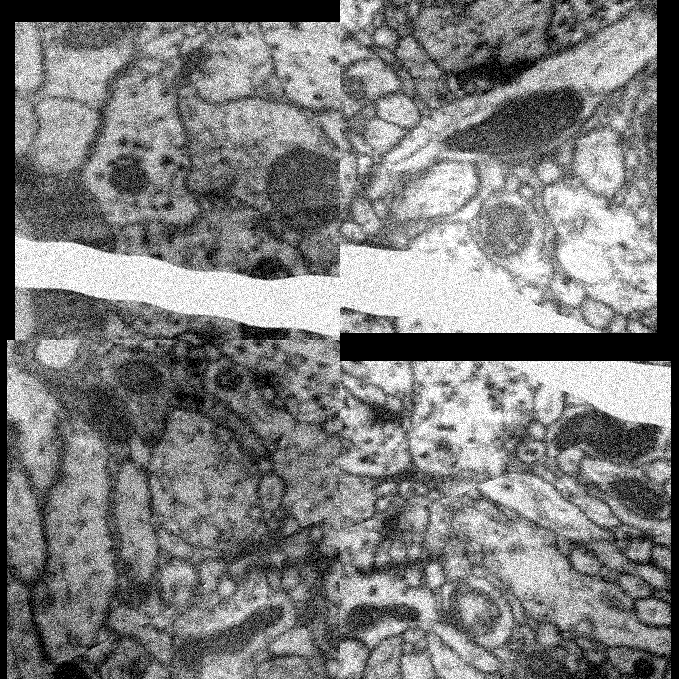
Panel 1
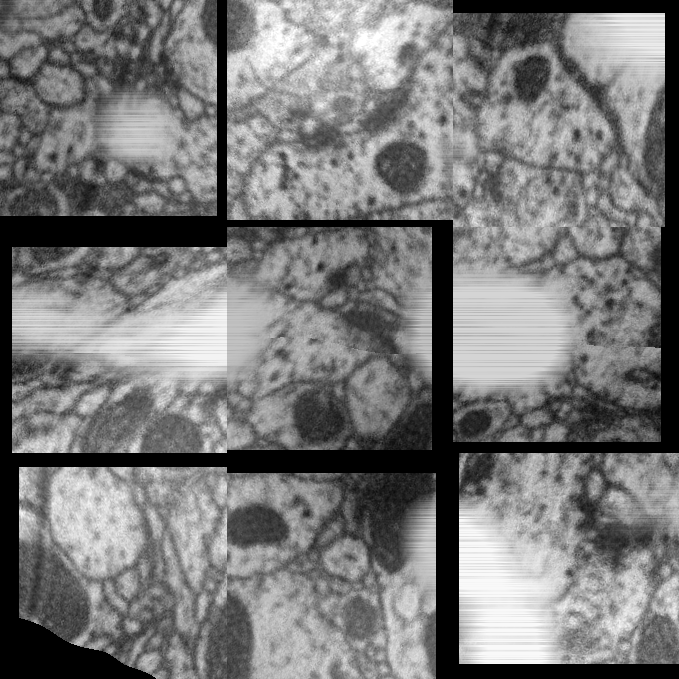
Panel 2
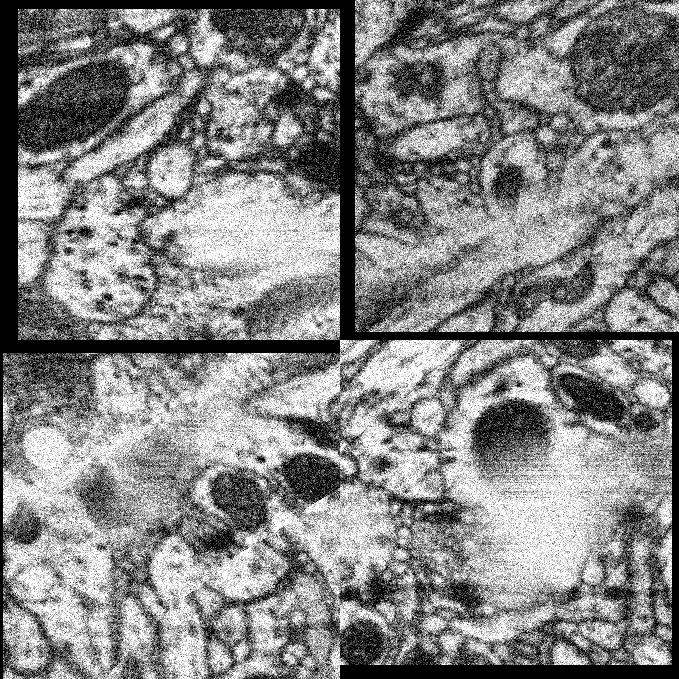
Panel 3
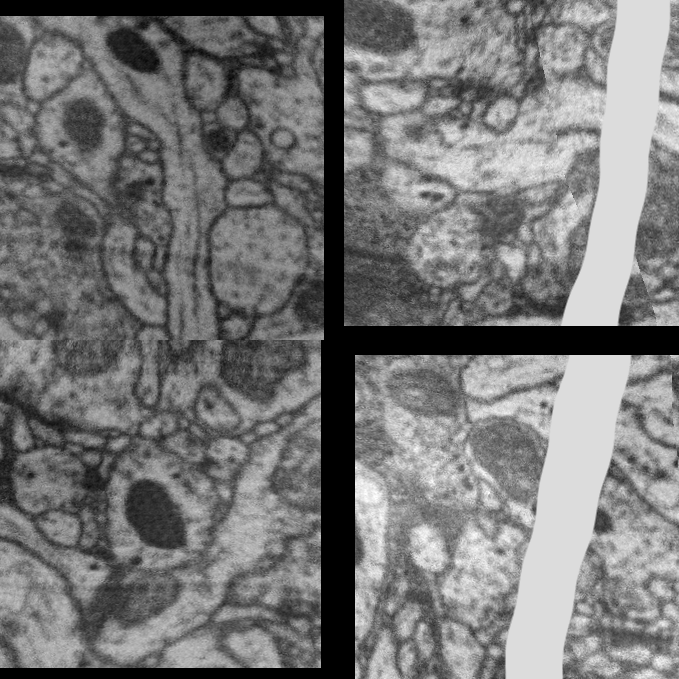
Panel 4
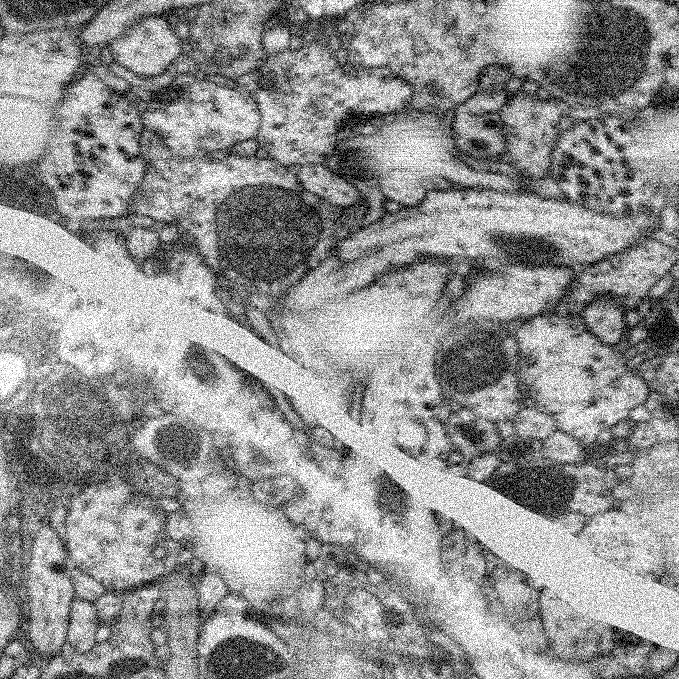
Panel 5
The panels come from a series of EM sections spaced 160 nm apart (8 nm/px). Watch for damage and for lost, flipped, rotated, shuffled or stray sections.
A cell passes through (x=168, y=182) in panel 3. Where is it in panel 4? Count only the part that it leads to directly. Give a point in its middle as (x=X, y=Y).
(x=503, y=112)

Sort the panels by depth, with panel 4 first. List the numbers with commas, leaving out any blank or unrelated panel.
4, 3, 5, 1, 2

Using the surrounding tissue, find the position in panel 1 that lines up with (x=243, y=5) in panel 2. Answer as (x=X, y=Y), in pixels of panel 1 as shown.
(x=166, y=483)

